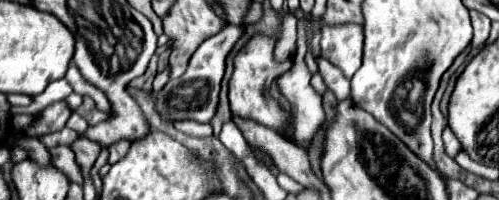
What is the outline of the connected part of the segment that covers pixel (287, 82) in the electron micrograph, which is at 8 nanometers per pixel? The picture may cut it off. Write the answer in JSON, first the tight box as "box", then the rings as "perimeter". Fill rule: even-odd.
{"box":[277,22,325,148],"perimeter":[[[299,22],[299,38],[297,38],[297,50],[293,56],[293,66],[291,70],[287,70],[285,74],[281,74],[277,78],[277,88],[281,92],[281,96],[285,96],[285,102],[289,102],[289,114],[291,114],[291,138],[295,138],[295,146],[305,148],[311,138],[315,136],[315,132],[319,130],[319,126],[325,122],[325,110],[323,110],[323,102],[321,102],[321,94],[317,94],[313,90],[313,86],[309,84],[311,72],[305,64],[305,54],[307,54],[307,44],[305,44],[305,22]]]}

